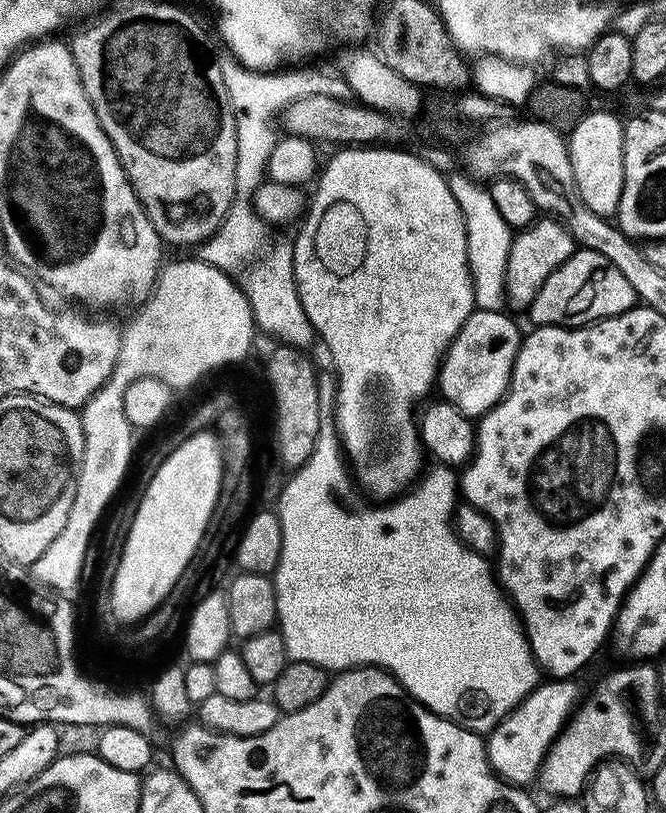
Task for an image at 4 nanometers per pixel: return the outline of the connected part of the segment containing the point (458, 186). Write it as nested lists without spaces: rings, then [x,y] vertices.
[[[471,175],[447,177],[450,194],[454,194],[454,202],[464,215],[466,226],[466,246],[468,247],[468,269],[472,275],[472,293],[476,299],[477,309],[485,308],[491,312],[501,311],[505,307],[504,279],[506,278],[506,262],[512,245],[513,229],[498,214],[498,206],[494,206],[494,198],[490,198],[487,187],[477,182]]]

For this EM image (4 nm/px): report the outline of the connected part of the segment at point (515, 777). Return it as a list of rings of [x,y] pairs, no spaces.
[[[556,678],[552,684],[541,683],[533,688],[517,708],[512,709],[491,732],[486,736],[488,760],[492,763],[492,771],[504,782],[517,786],[528,786],[538,776],[549,748],[556,737],[564,730],[570,715],[573,713],[576,701],[572,698],[571,683]]]

